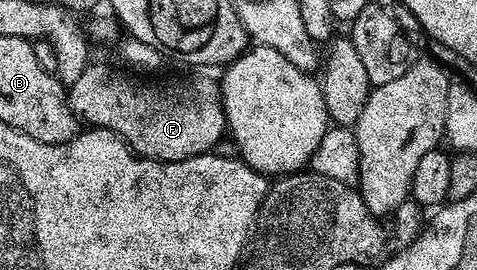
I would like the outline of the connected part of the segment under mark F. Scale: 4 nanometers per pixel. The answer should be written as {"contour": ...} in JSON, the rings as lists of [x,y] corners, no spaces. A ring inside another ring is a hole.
{"contour":[[[88,64],[87,69],[81,71],[81,79],[69,87],[67,94],[67,104],[80,122],[113,131],[138,156],[151,157],[154,161],[180,161],[210,153],[224,140],[228,132],[227,117],[223,113],[221,89],[216,82],[214,85],[211,81],[191,81],[188,85],[171,85],[168,89],[158,89],[155,85],[130,81],[125,74],[118,73],[107,65],[95,64]]]}

